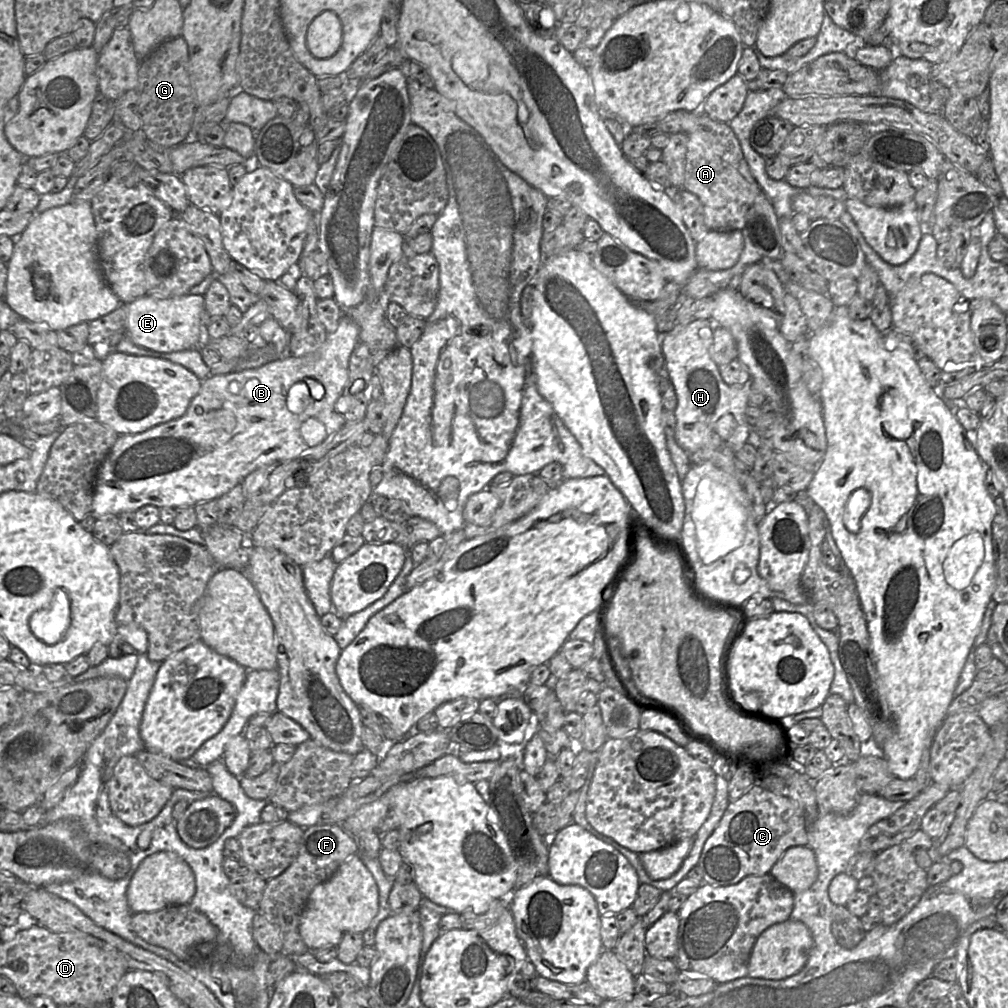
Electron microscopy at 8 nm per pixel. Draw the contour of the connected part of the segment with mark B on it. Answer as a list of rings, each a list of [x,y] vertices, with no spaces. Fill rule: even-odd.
[[[348,316],[340,318],[338,327],[333,333],[327,334],[324,344],[314,353],[302,357],[284,355],[280,359],[271,361],[258,368],[241,371],[232,371],[222,375],[209,375],[202,380],[199,393],[191,400],[184,415],[166,423],[159,424],[142,433],[119,435],[109,454],[98,469],[93,492],[92,515],[98,519],[105,515],[119,515],[122,512],[135,512],[146,505],[153,505],[158,508],[163,507],[187,507],[206,502],[212,499],[219,499],[229,492],[233,487],[242,483],[244,478],[258,468],[270,468],[292,460],[309,448],[322,444],[330,436],[339,431],[345,424],[344,414],[336,411],[335,404],[343,395],[344,388],[349,379],[349,360],[356,346],[359,344],[359,326]],[[213,409],[230,409],[236,418],[236,426],[230,432],[213,429],[208,421],[208,412]]]

